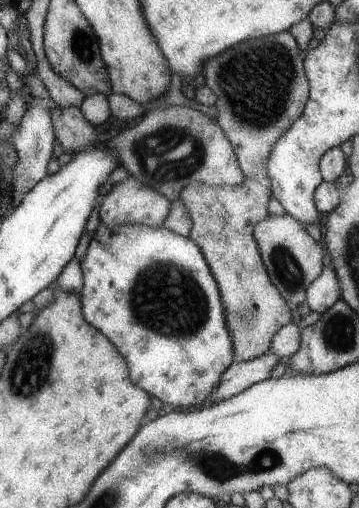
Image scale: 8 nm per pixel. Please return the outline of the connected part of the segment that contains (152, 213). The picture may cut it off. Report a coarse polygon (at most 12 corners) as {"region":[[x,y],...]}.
{"region":[[130,175],[98,207],[100,224],[160,228],[171,201]]}

